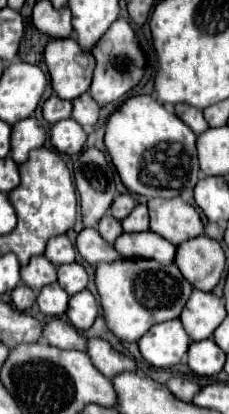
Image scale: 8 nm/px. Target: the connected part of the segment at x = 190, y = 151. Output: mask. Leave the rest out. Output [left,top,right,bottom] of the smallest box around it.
[104,95,198,197]

